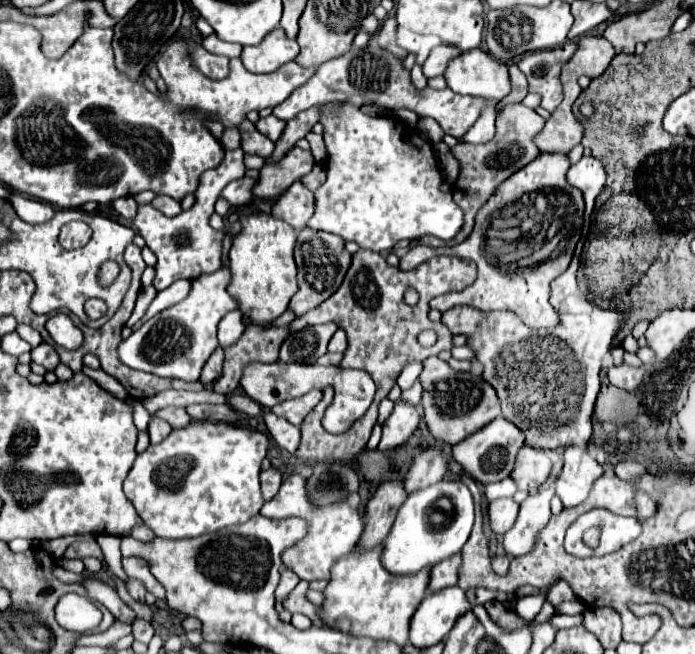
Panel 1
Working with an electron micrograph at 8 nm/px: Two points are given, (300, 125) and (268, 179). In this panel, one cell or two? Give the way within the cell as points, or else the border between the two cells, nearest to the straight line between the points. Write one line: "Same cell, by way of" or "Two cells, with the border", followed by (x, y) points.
Two cells, with the border (268, 161), (272, 162), (276, 159), (281, 159), (282, 155), (285, 155), (286, 151), (290, 150), (290, 147), (296, 145)

